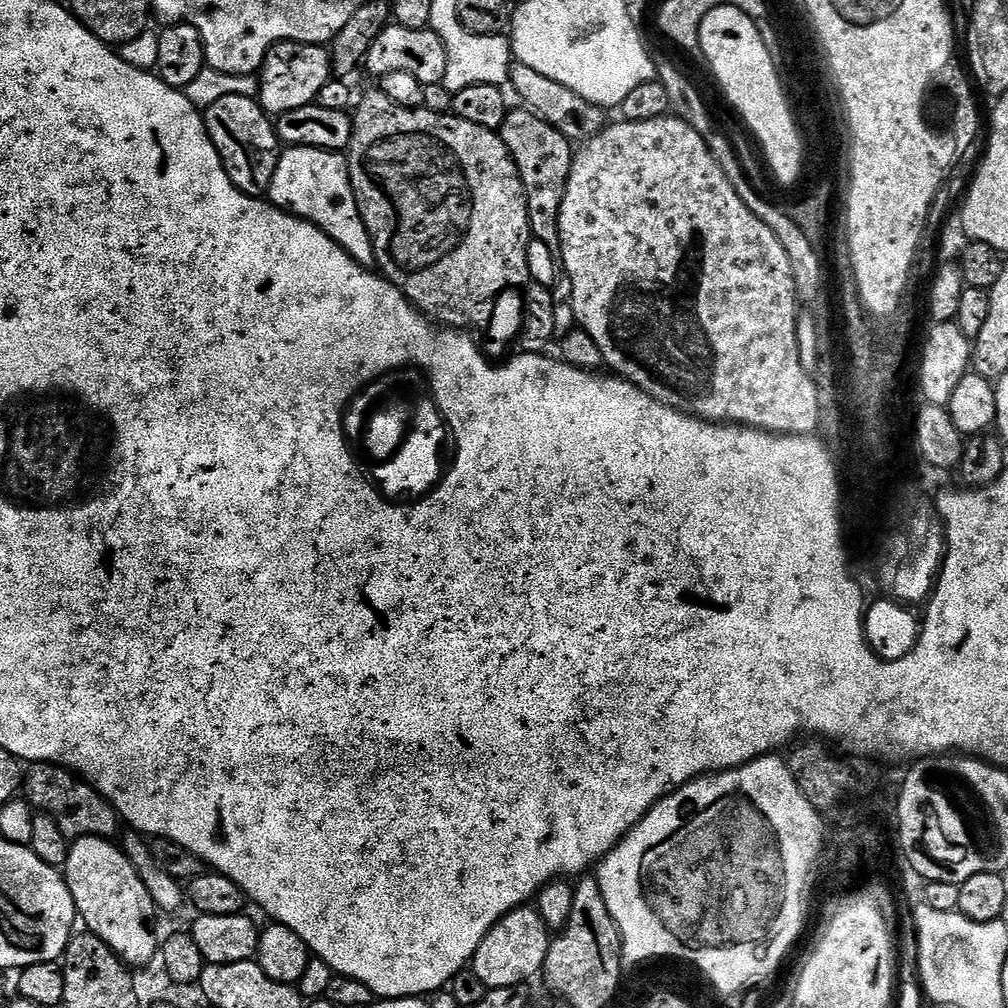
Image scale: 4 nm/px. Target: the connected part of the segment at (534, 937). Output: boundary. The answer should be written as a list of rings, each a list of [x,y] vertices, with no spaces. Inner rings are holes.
[[[517,906],[512,912],[507,912],[497,924],[492,927],[488,933],[482,938],[482,942],[478,946],[478,950],[472,955],[470,961],[470,972],[477,980],[484,984],[485,989],[493,988],[510,988],[515,989],[516,984],[520,984],[532,971],[539,969],[548,953],[548,945],[550,938],[548,934],[544,934],[540,928],[542,922],[537,913],[528,906]]]

